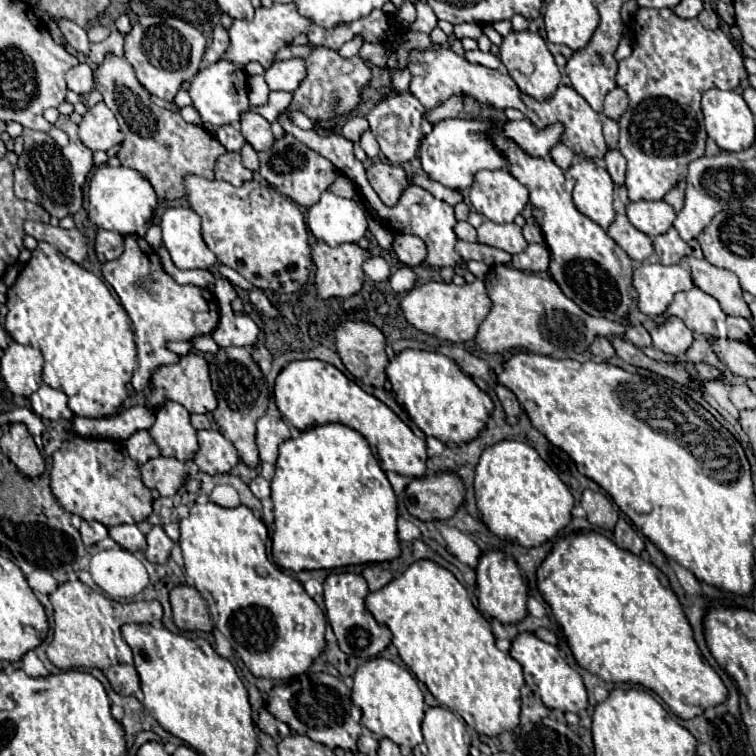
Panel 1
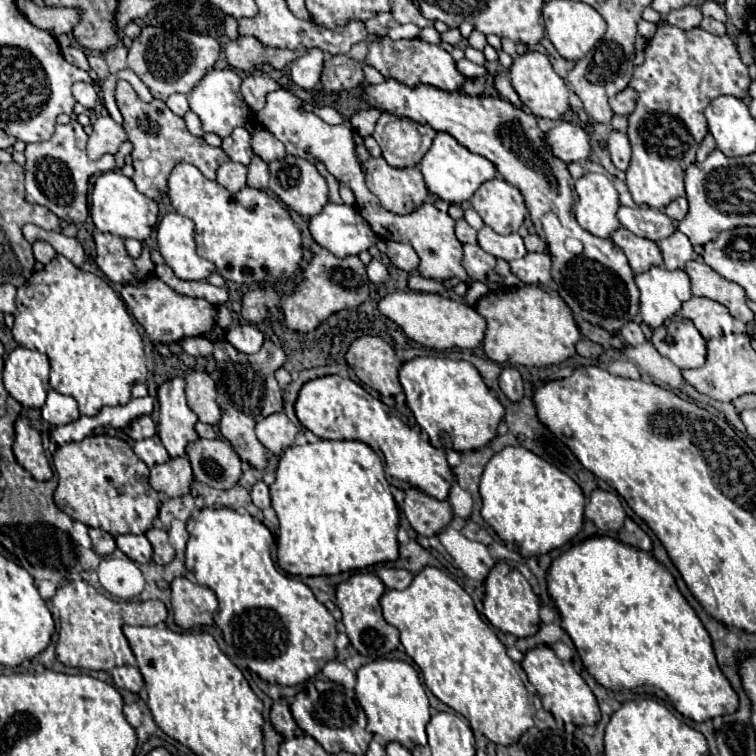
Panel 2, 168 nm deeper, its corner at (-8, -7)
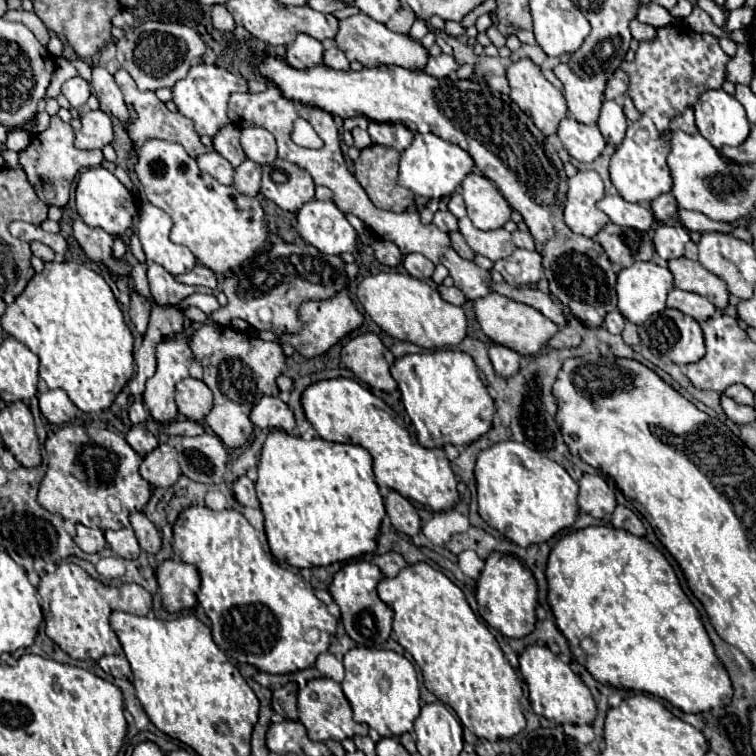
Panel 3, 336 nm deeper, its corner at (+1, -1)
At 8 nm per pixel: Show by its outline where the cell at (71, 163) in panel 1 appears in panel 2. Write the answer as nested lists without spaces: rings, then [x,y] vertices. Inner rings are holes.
[[[72,120],[66,126],[56,126],[54,134],[46,142],[28,144],[24,176],[26,176],[26,202],[40,204],[52,210],[60,220],[68,224],[82,224],[88,216],[88,182],[92,174],[114,170],[114,156],[104,156],[100,160],[90,160],[86,156],[88,136],[82,124]]]

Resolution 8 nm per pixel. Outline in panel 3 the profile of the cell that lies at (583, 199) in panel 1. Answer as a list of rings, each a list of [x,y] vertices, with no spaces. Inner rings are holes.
[[[595,170],[577,172],[569,178],[567,202],[565,202],[565,224],[581,236],[593,238],[603,226],[609,224],[609,218],[597,210],[597,200],[603,198],[605,188]]]

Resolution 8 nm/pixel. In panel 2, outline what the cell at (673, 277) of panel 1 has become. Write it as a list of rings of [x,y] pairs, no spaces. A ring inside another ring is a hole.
[[[654,266],[638,274],[636,284],[640,288],[640,316],[650,328],[658,328],[692,298],[690,276],[684,270],[670,272],[662,266]]]

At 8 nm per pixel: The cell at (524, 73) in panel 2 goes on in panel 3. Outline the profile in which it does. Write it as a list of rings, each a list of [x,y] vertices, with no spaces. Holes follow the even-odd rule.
[[[517,60],[509,66],[507,70],[507,80],[511,84],[511,100],[533,120],[533,124],[545,134],[551,136],[557,132],[559,122],[567,116],[567,104],[565,104],[565,96],[561,90],[557,90],[551,82],[547,82],[547,78],[541,74],[539,66],[533,64],[531,60]]]

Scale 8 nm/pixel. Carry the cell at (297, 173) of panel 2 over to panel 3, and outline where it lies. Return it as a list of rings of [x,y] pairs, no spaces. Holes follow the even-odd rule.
[[[277,158],[273,164],[265,164],[261,170],[261,194],[275,202],[281,210],[297,212],[315,194],[311,174],[287,160]]]

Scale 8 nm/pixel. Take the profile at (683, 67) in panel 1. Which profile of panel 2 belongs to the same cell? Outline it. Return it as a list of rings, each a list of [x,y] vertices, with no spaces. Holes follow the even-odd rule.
[[[666,22],[658,24],[656,34],[646,46],[646,60],[642,66],[634,68],[630,88],[638,92],[636,110],[628,116],[628,140],[632,146],[630,168],[626,170],[626,186],[632,194],[632,200],[640,206],[664,208],[672,200],[686,194],[684,190],[684,172],[696,160],[696,152],[708,134],[708,124],[704,120],[704,108],[722,94],[732,94],[744,98],[748,94],[750,76],[748,66],[740,60],[740,54],[734,42],[724,36],[714,36],[702,28],[682,30]]]

